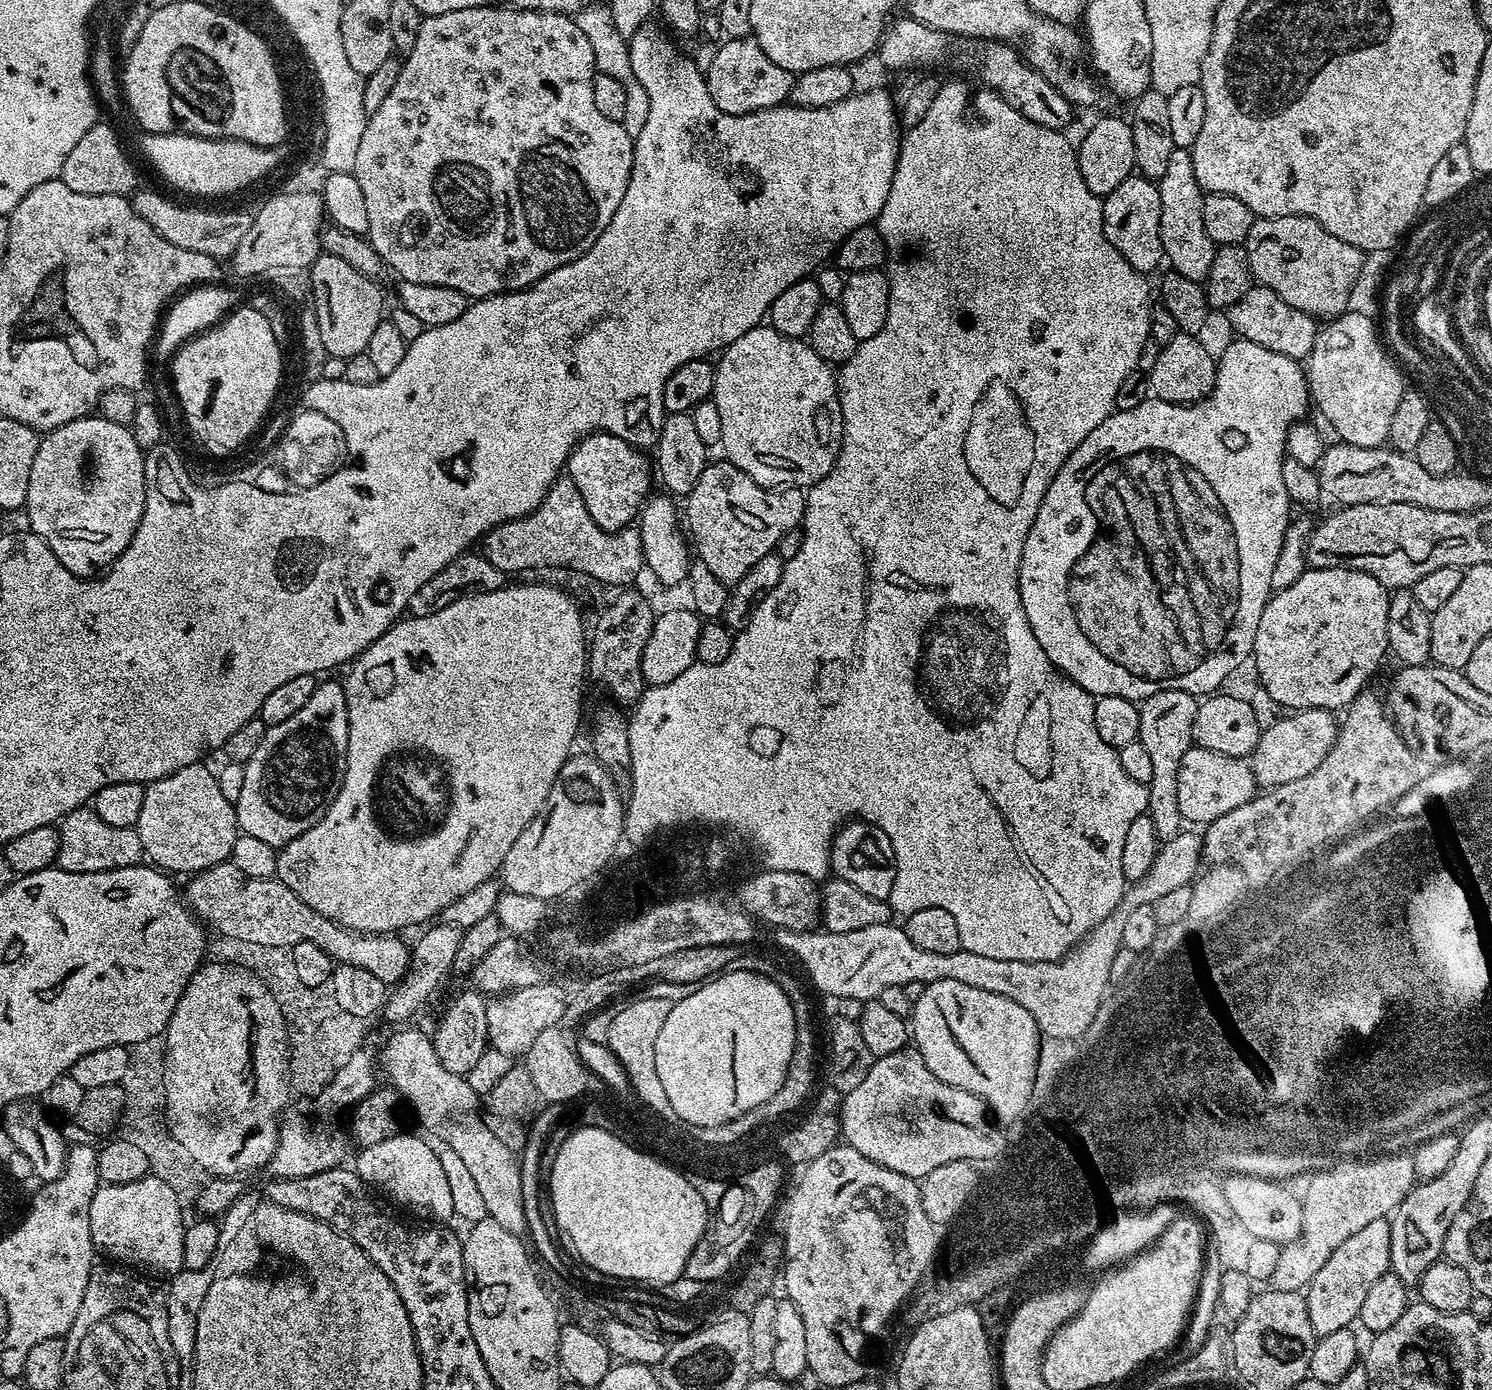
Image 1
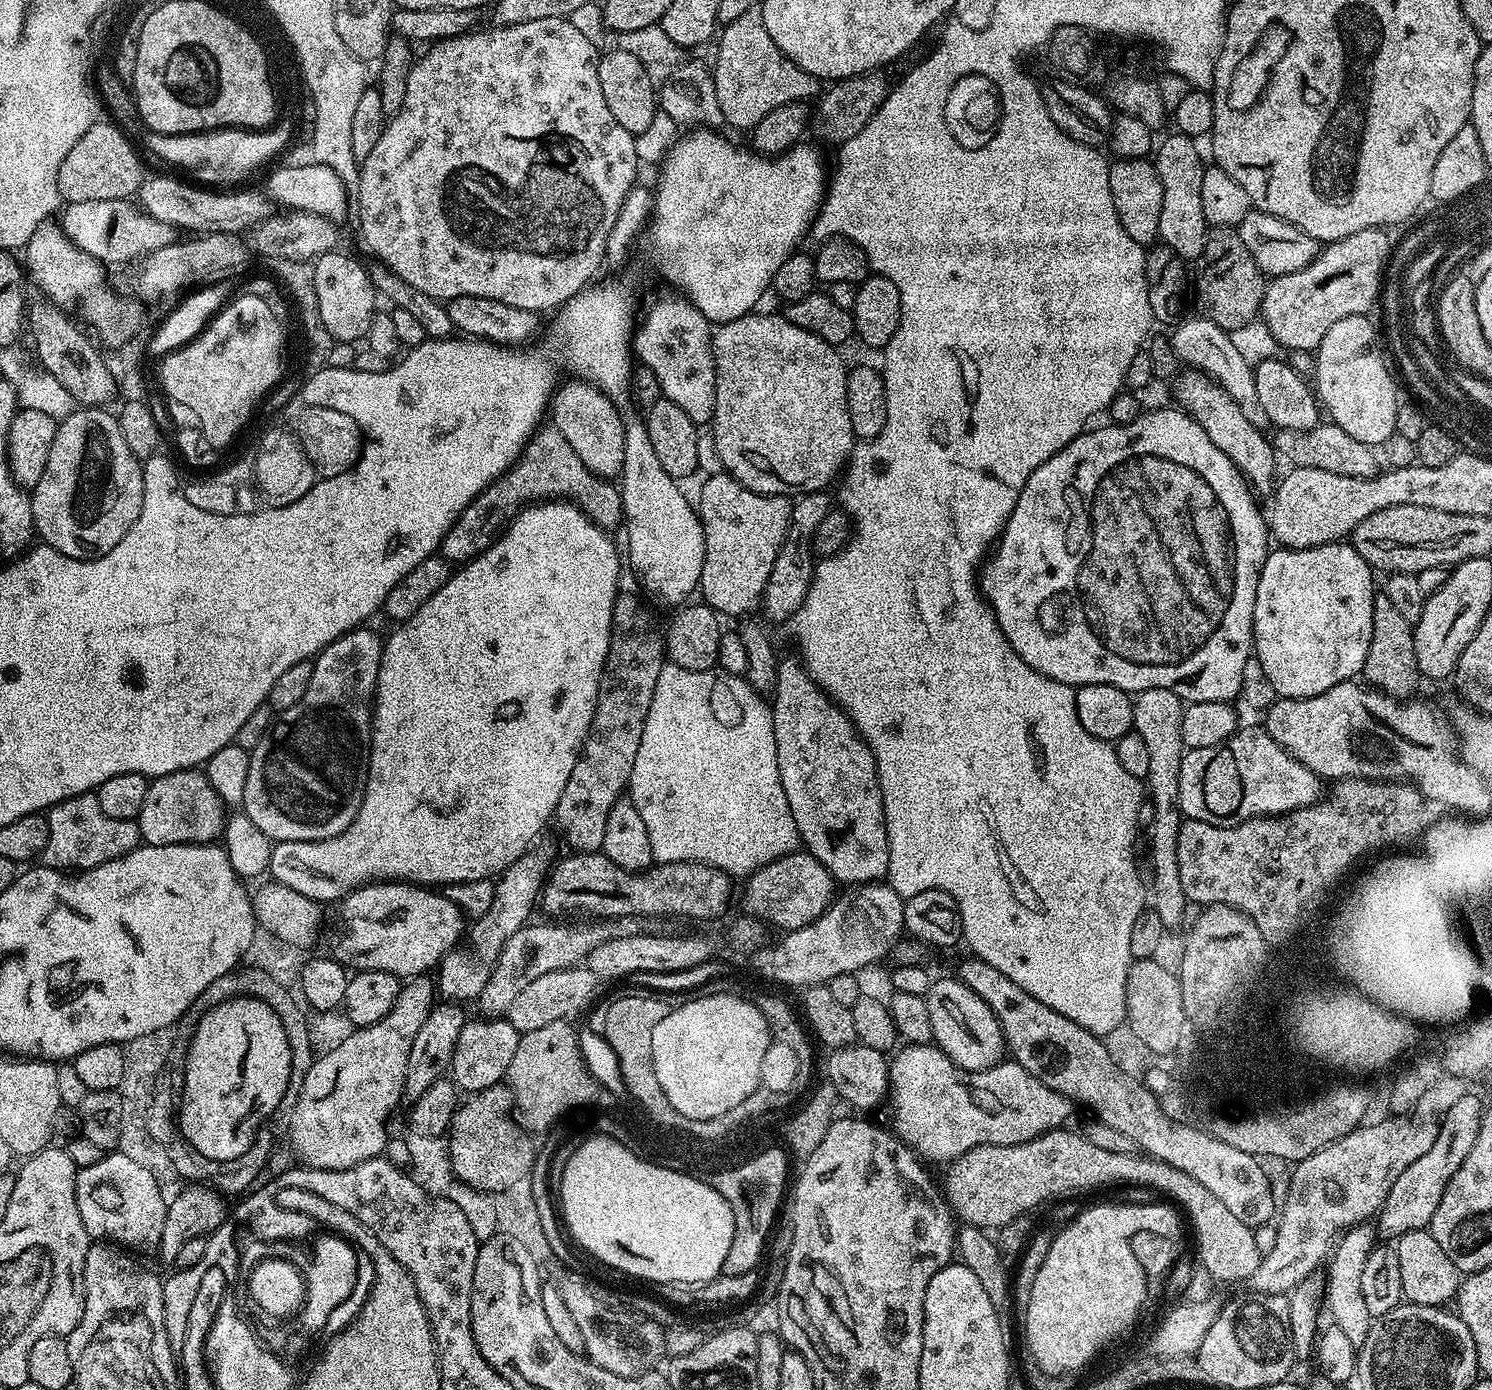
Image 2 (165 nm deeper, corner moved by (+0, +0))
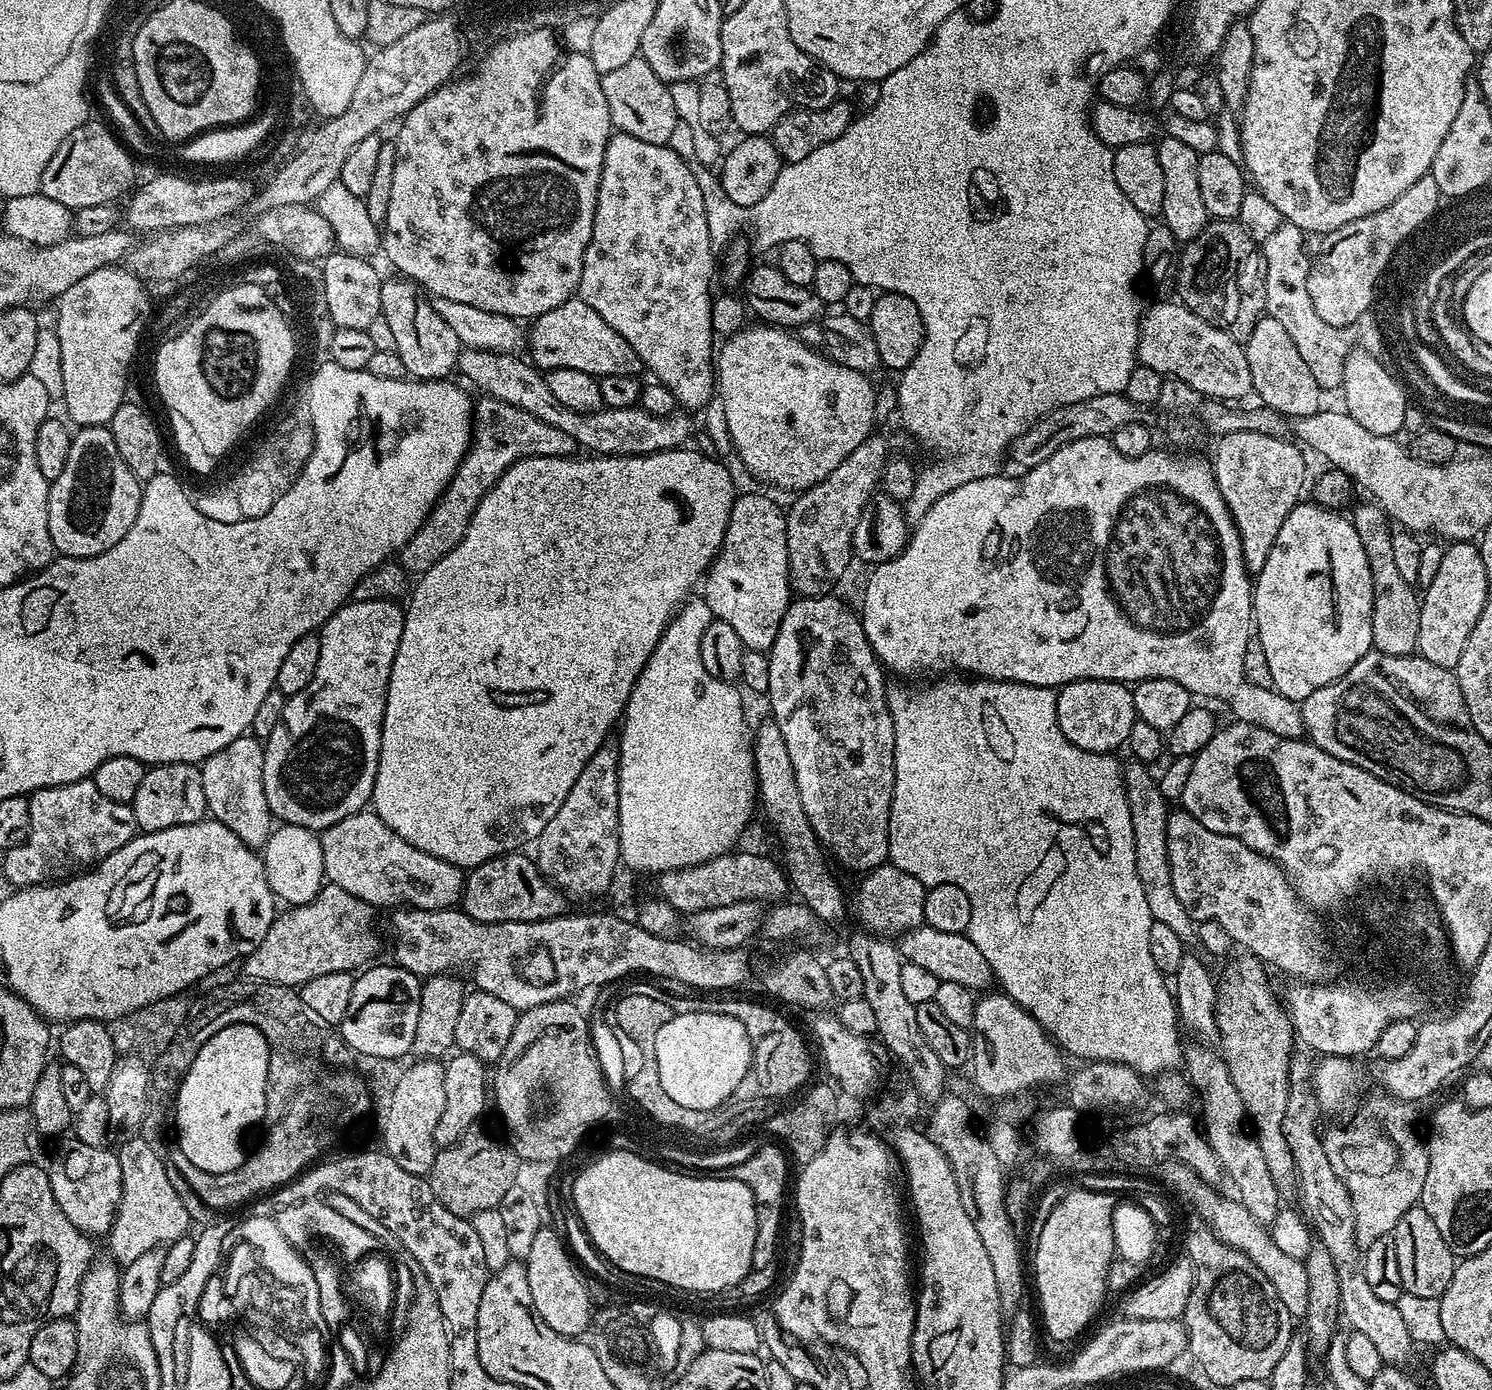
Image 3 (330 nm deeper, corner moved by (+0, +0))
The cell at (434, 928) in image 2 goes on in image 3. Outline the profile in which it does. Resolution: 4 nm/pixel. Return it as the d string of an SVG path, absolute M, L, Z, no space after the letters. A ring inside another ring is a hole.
M325 883L320 893L309 904L298 904L284 911L277 915L270 930L266 930L266 938L262 938L258 947L249 956L244 957L243 975L247 979L259 980L262 984L281 984L287 988L299 989L300 985L310 982L310 978L318 978L318 974L355 973L375 961L372 959L376 956L376 947L379 946L380 940L376 937L376 924L372 921L374 908L340 889L338 885Z

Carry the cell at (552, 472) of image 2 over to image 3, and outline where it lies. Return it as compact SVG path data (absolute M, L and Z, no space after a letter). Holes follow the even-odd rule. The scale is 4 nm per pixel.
M493 396L477 399L474 404L474 431L468 453L428 513L426 522L416 531L416 536L400 549L400 567L409 574L422 574L447 552L454 550L454 546L458 546L458 542L468 535L468 524L472 521L474 510L478 510L482 498L510 465L523 460L525 456L570 456L577 448L570 434L558 430L558 426L550 426L550 422L542 422L542 418L534 418L534 414L518 406L510 406L495 400Z

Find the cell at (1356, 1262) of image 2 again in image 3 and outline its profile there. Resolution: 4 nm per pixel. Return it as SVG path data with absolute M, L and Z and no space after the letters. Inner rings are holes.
M1380 1090L1377 1096L1372 1096L1356 1112L1356 1117L1345 1128L1332 1128L1323 1133L1322 1139L1326 1158L1330 1158L1330 1166L1334 1166L1334 1174L1344 1180L1346 1190L1354 1206L1354 1226L1356 1227L1356 1242L1361 1249L1370 1247L1378 1238L1387 1236L1396 1230L1398 1218L1406 1210L1417 1207L1422 1194L1422 1182L1426 1182L1428 1169L1427 1143L1416 1133L1412 1123L1416 1120L1416 1112L1407 1100L1391 1096L1387 1090Z

